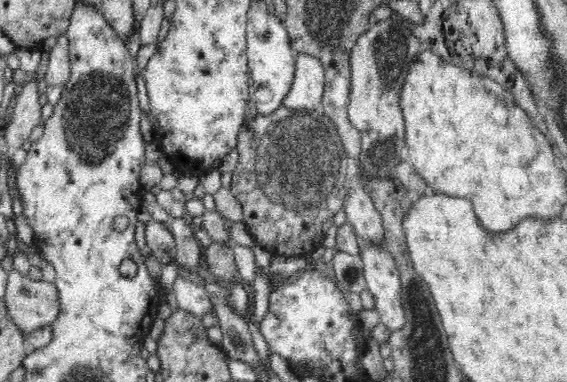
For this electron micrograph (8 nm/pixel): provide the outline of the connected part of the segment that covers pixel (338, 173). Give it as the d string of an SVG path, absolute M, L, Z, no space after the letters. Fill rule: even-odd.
M287 108L276 109L268 115L258 112L257 116L246 126L248 122L240 125L240 131L236 137L236 148L234 153L238 153L238 161L235 170L231 173L230 190L242 206L243 222L247 225L247 230L252 234L256 244L265 248L272 255L276 254L282 258L291 258L292 256L305 257L312 254L317 248L322 246L327 231L335 222L337 211L343 209L343 205L347 201L347 181L348 181L348 155L340 155L340 141L336 137L335 124L325 116L321 109L291 111Z

